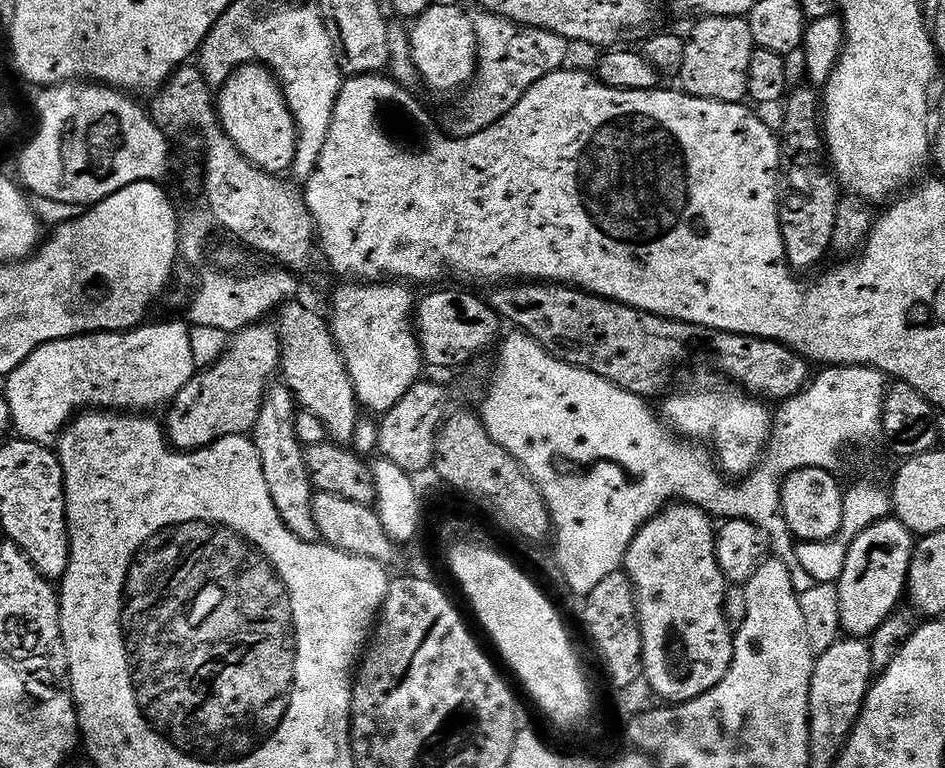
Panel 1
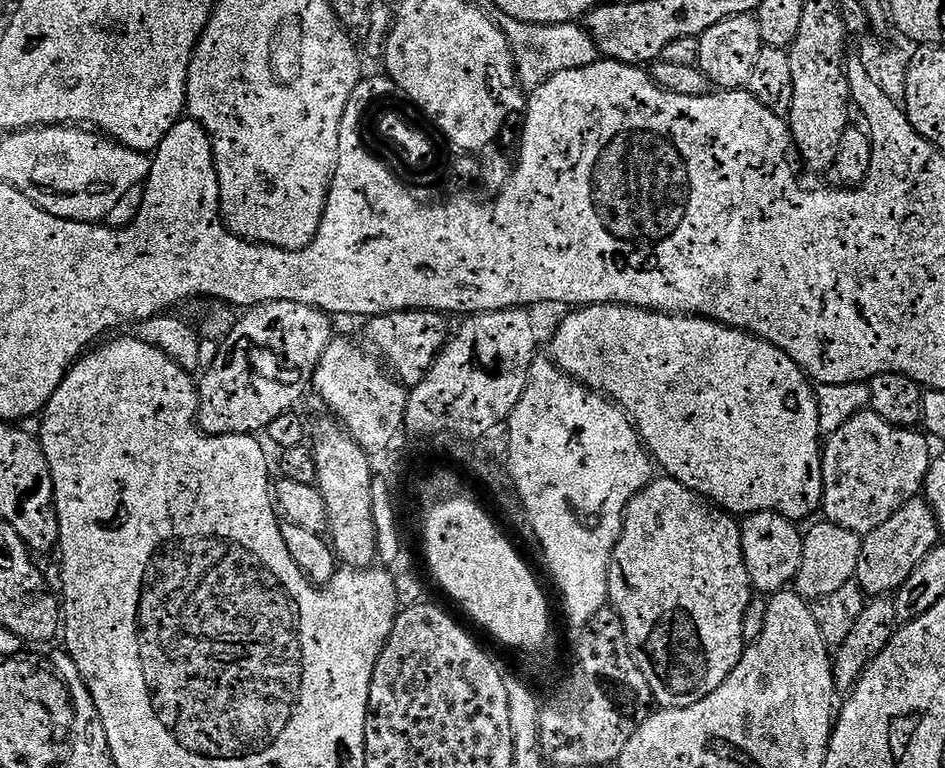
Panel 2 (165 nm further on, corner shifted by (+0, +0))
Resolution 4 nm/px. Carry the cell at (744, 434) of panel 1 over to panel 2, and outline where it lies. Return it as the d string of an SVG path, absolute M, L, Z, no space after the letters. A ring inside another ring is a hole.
M590 304L577 307L560 325L552 336L552 353L550 359L566 376L572 377L577 384L599 392L611 398L616 407L632 422L639 433L643 447L649 457L658 465L665 477L671 478L683 488L688 488L705 501L731 514L736 518L751 516L753 512L775 512L793 522L801 522L807 516L821 511L824 503L824 483L820 469L822 455L822 433L820 415L816 406L816 393L803 370L778 350L768 340L761 340L750 332L741 332L739 328L729 328L710 320L687 314L669 314L654 312L646 308L630 308L627 304Z

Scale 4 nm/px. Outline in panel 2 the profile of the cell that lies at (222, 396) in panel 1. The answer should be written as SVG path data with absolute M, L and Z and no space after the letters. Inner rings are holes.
M266 302L247 309L219 345L217 358L204 377L199 377L199 431L209 436L251 436L263 433L284 412L293 411L304 391L309 391L320 355L334 338L332 324L333 317L328 313L302 306L302 302Z

